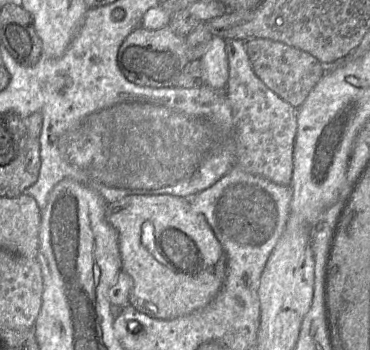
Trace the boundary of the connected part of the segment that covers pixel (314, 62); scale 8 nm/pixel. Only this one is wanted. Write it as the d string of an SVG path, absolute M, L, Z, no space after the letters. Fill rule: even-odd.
M264 38L245 41L246 52L257 77L275 94L299 108L326 72L326 67L311 54L281 42Z

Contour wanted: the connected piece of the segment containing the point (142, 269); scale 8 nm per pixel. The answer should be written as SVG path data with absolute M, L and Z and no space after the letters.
M170 194L128 195L106 206L107 221L118 233L121 271L133 280L129 304L158 319L174 319L208 305L226 276L226 256L205 216L194 210L189 198Z

